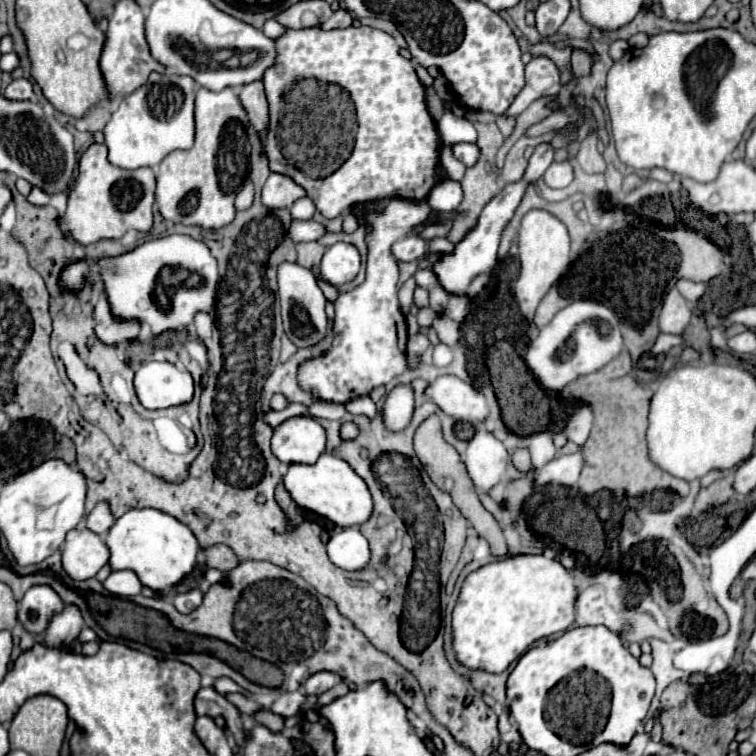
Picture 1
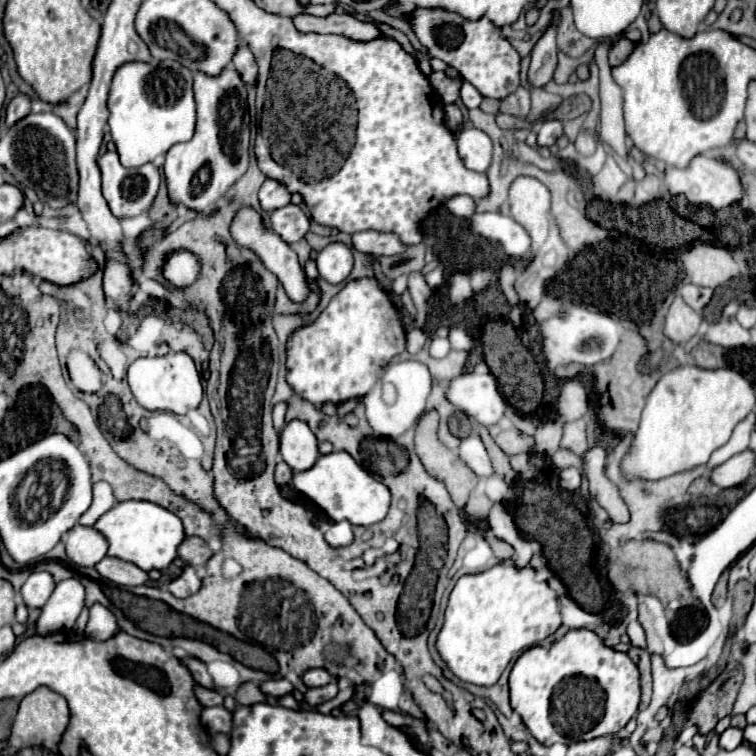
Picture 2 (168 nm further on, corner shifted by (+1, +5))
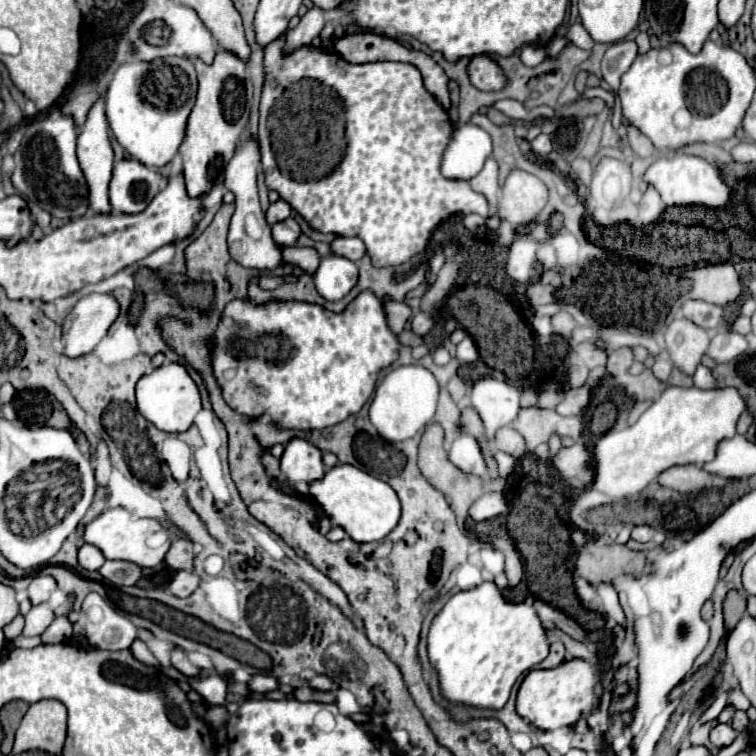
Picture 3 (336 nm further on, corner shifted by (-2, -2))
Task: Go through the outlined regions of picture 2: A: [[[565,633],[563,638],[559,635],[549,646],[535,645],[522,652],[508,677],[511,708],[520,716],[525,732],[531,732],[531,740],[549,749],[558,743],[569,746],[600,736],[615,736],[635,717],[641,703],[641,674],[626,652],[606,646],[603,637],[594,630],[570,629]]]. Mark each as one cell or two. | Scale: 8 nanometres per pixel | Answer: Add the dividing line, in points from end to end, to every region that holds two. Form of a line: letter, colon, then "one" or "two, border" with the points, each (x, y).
A: one

